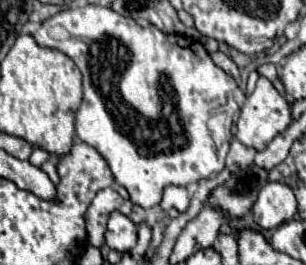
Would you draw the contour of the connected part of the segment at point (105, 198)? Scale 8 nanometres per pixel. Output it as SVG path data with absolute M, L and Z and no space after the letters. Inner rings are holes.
M113 187L101 189L95 199L91 201L91 205L85 211L85 221L87 221L87 233L89 233L89 243L93 247L101 247L105 241L105 227L107 227L107 219L109 213L113 209L123 211L125 215L131 213L131 201L123 199Z

